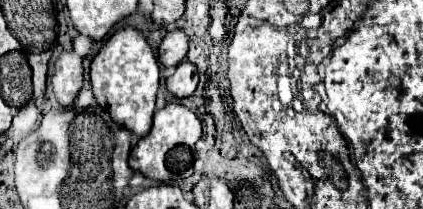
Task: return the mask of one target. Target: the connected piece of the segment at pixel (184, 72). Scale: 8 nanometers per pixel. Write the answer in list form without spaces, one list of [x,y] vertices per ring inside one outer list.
[[[181,62],[175,74],[167,78],[167,90],[177,98],[187,98],[197,88],[197,82],[199,82],[197,68],[191,62]]]

